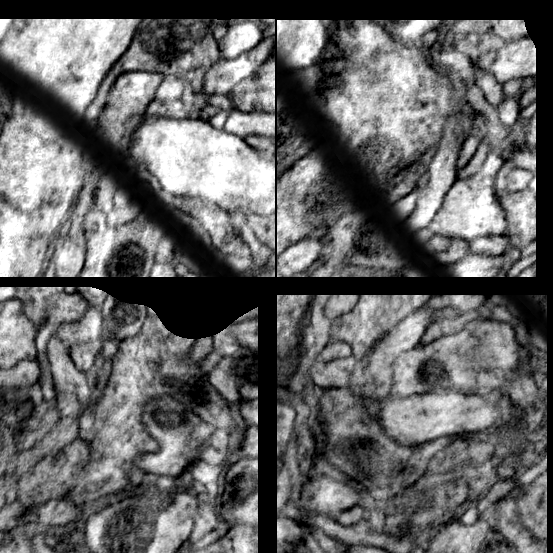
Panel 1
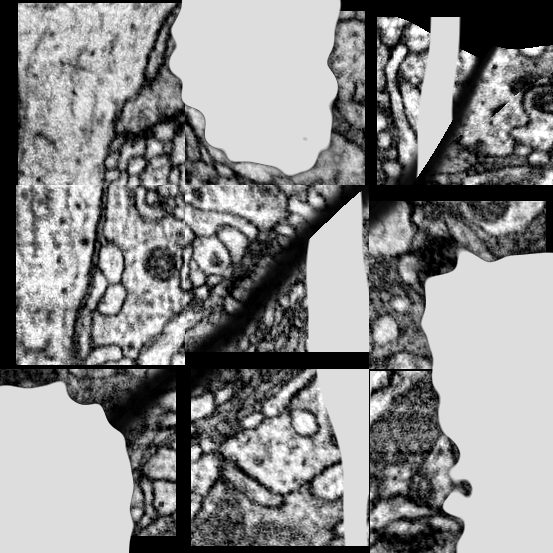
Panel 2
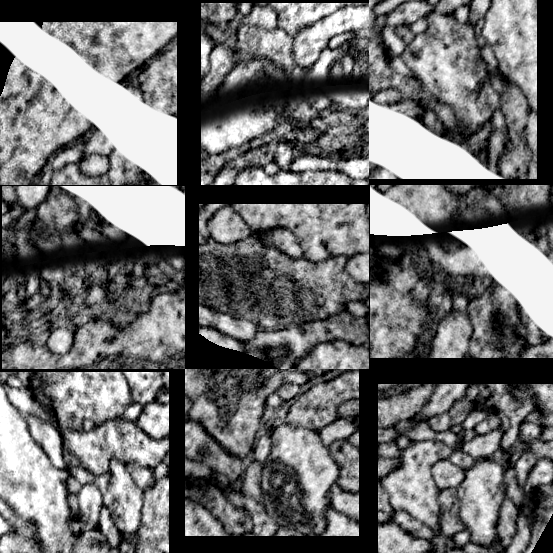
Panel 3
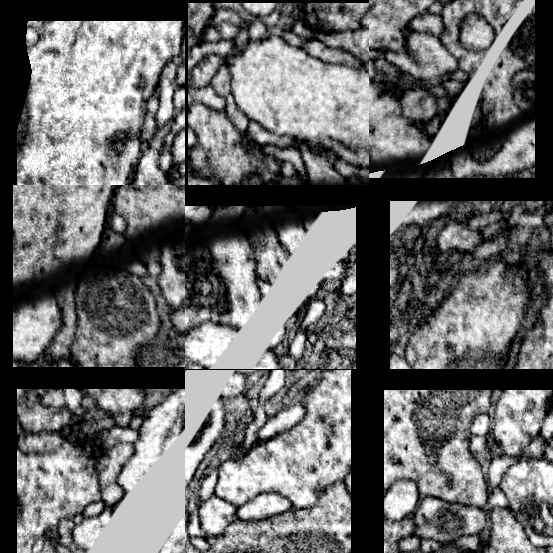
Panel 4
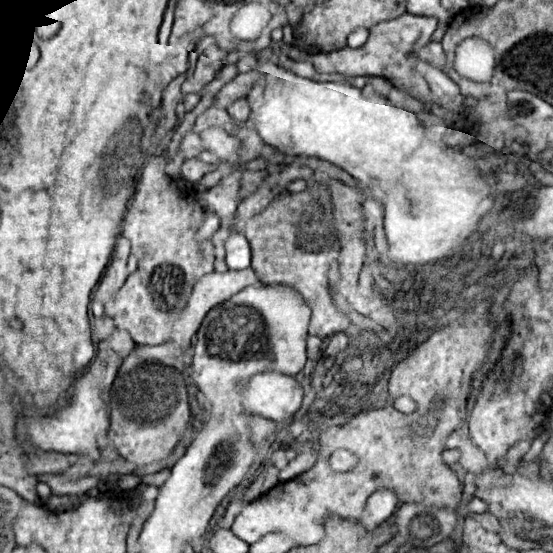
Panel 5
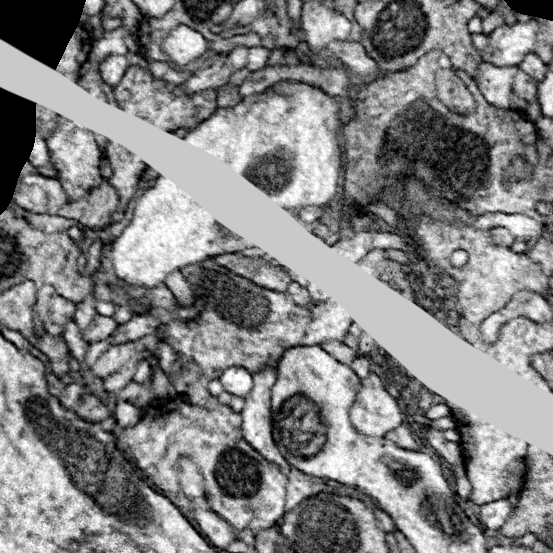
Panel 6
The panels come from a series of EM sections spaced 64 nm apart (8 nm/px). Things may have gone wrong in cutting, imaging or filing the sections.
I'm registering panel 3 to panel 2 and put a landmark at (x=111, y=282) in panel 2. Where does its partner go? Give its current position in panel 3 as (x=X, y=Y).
(x=96, y=150)

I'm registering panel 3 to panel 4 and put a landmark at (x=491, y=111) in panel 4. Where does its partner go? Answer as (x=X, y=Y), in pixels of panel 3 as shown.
(x=528, y=192)

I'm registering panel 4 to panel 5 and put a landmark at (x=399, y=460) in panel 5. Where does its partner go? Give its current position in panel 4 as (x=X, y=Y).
(x=420, y=446)

